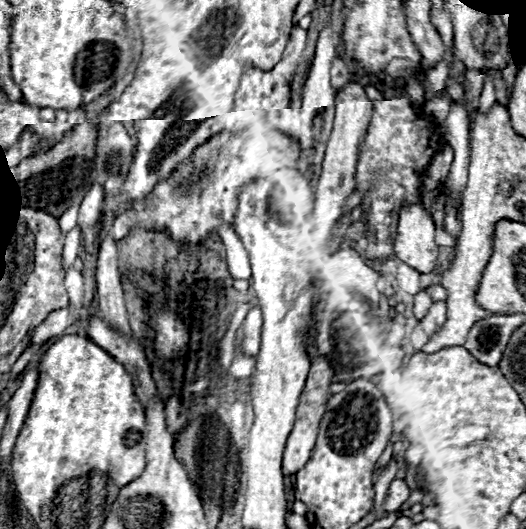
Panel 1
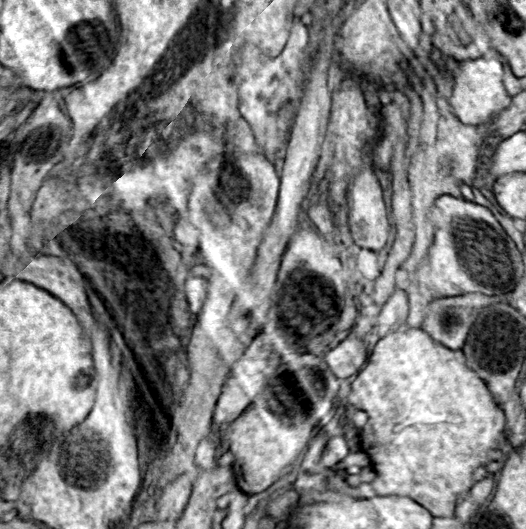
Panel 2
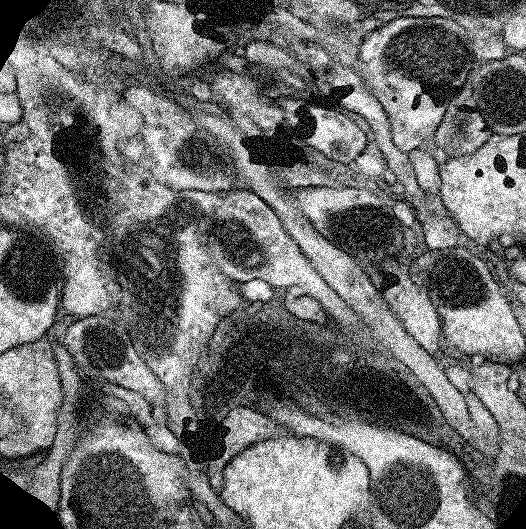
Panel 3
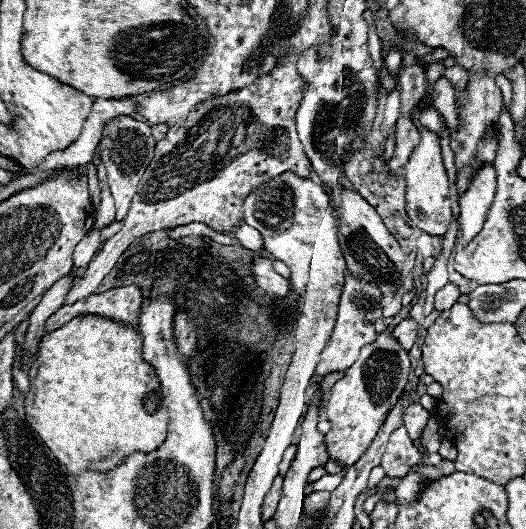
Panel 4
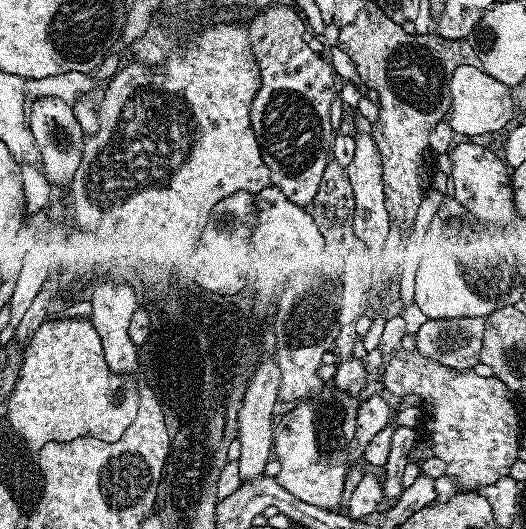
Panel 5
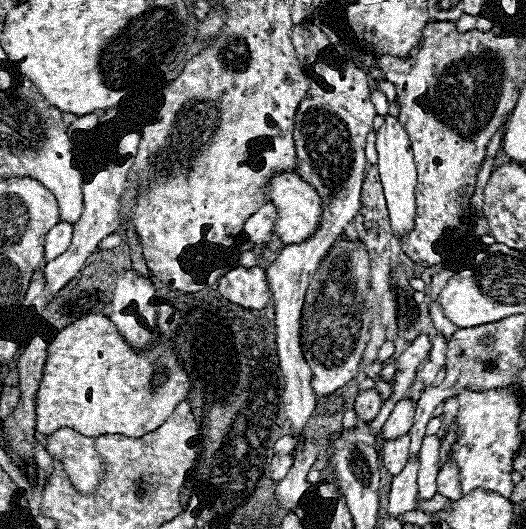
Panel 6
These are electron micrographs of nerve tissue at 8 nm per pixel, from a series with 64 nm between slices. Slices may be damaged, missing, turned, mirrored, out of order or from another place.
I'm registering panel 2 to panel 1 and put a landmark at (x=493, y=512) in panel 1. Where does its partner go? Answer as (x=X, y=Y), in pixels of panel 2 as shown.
(x=449, y=497)

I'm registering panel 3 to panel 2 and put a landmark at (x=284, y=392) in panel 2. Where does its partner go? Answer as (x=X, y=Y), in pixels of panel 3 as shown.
(x=444, y=289)

